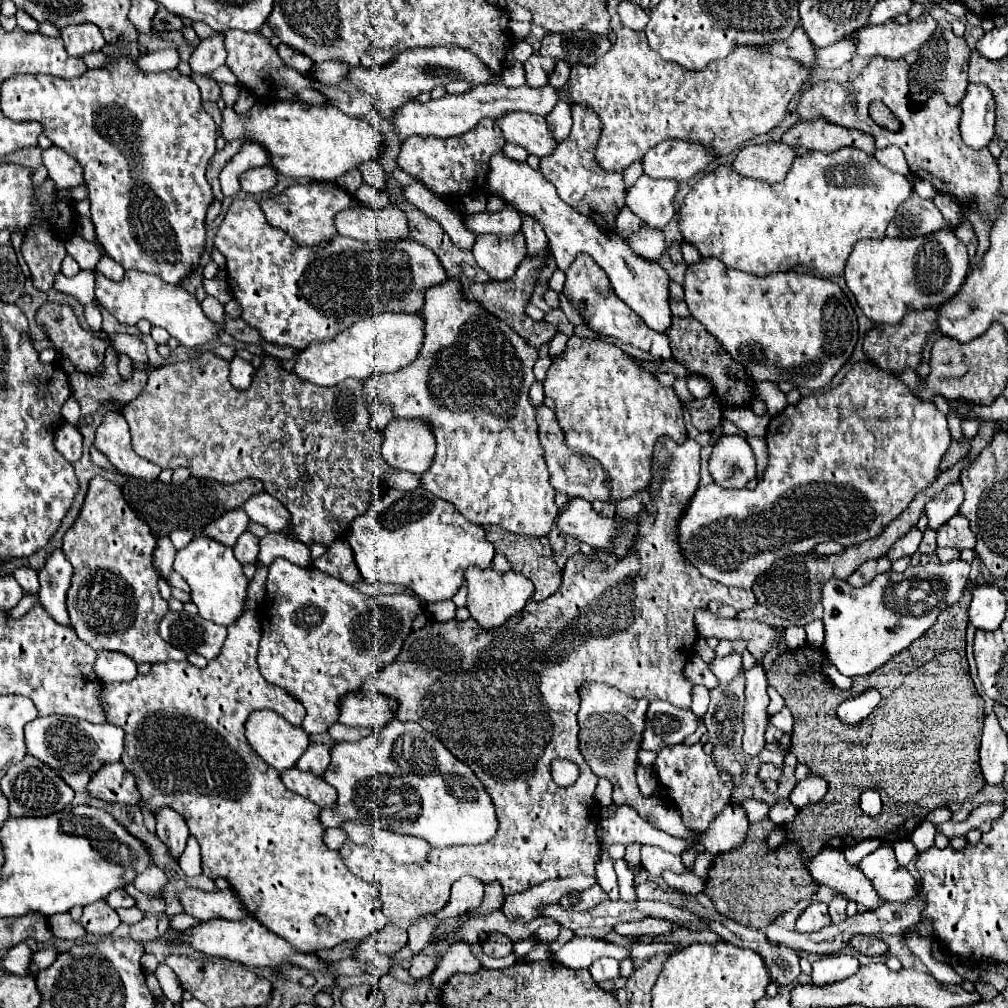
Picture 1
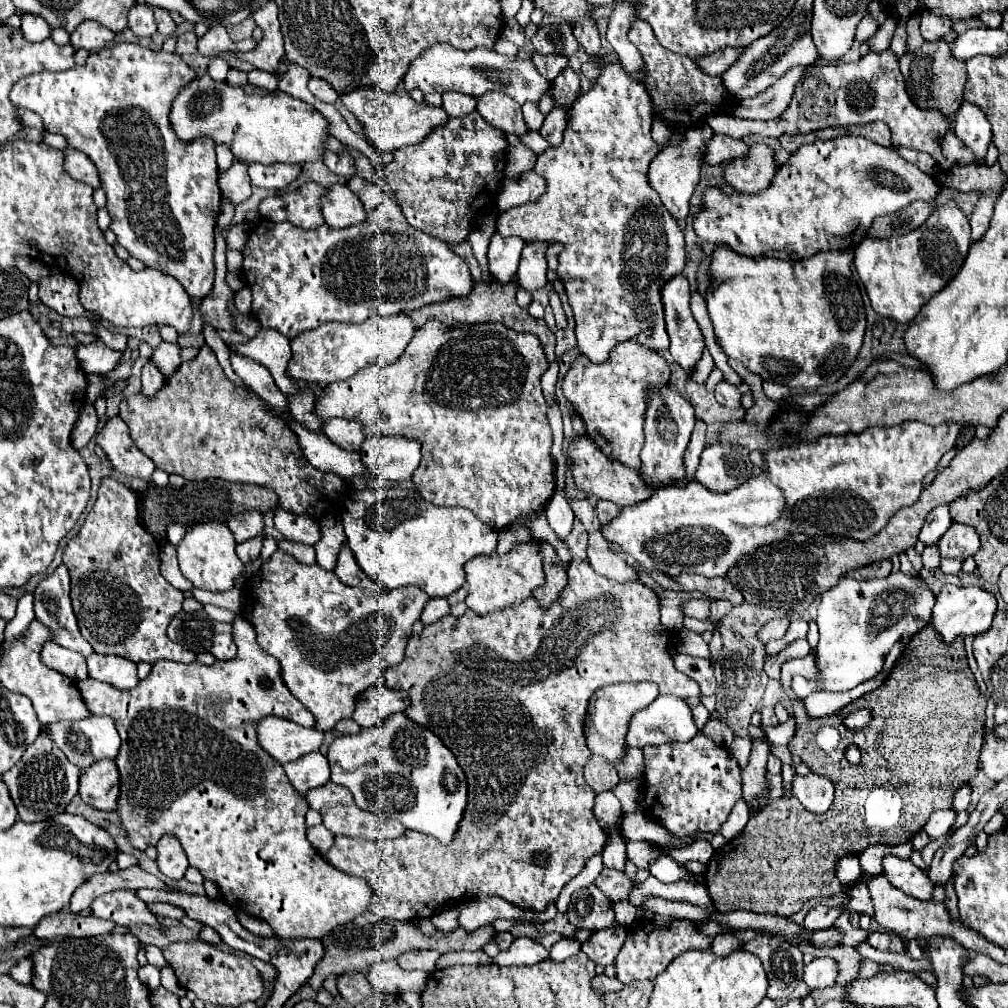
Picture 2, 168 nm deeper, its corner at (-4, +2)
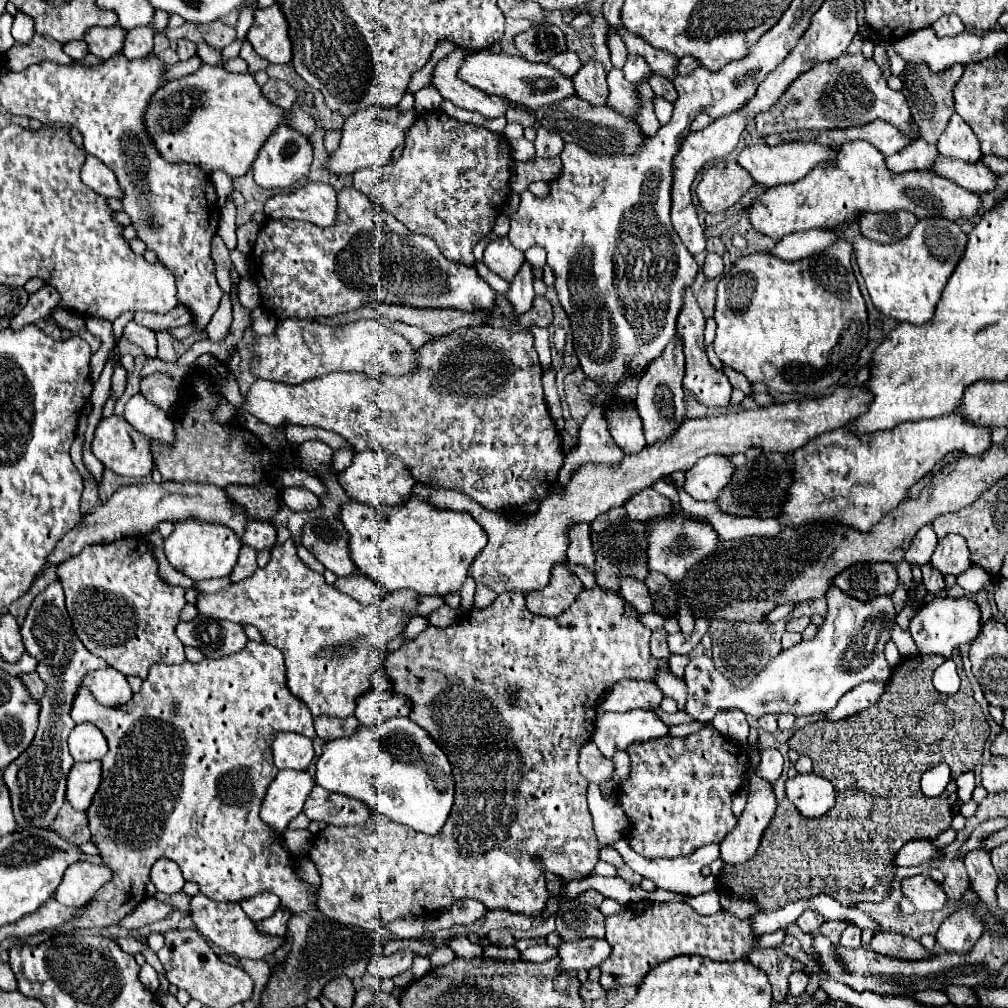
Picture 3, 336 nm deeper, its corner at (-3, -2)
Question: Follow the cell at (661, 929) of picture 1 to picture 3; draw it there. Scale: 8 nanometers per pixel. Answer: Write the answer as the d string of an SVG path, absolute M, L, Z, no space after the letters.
M606 939L566 941L558 947L558 955L564 963L564 969L574 969L574 971L600 967L610 953L612 945Z

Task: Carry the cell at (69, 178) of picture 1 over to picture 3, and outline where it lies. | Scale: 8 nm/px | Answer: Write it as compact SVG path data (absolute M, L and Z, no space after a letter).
M86 155L86 161L82 165L82 181L94 189L102 197L120 197L120 185L114 177L114 173L98 159L92 155Z

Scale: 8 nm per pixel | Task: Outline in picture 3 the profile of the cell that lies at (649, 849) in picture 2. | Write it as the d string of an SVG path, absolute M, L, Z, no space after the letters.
M608 847L608 849L602 849L600 851L600 859L614 865L614 867L622 867L624 865L624 859L620 857L620 853L614 849L614 847Z

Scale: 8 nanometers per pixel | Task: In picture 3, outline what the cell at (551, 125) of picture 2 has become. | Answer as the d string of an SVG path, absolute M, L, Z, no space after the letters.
M540 127L536 131L536 141L534 141L534 147L536 147L536 157L558 157L564 149L564 141L560 139L558 133L552 133L544 127Z

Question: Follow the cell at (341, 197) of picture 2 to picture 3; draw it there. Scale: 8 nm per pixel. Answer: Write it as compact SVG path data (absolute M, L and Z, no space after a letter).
M306 183L292 193L276 195L266 201L266 217L300 219L320 227L336 223L336 191L328 183Z

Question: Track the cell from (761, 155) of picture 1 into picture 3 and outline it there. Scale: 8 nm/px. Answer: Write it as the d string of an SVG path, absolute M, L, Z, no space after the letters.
M724 159L710 165L696 189L700 207L708 213L722 213L732 207L756 181L736 161Z

